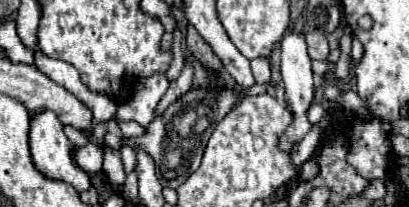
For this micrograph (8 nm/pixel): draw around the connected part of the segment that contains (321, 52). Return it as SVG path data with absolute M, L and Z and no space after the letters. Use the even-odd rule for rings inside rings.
M305 34L305 42L309 48L309 56L313 60L325 60L329 54L329 44L325 34Z

